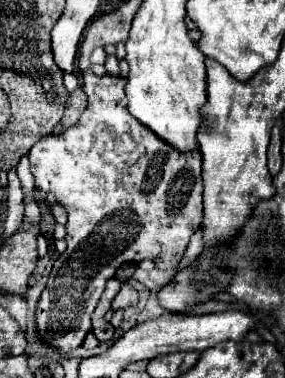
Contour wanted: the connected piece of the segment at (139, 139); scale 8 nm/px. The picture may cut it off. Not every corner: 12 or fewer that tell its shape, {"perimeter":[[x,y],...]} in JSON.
{"perimeter":[[125,80],[29,150],[67,210],[37,302],[67,356],[121,264],[175,270],[203,220],[201,154],[127,110]]}

